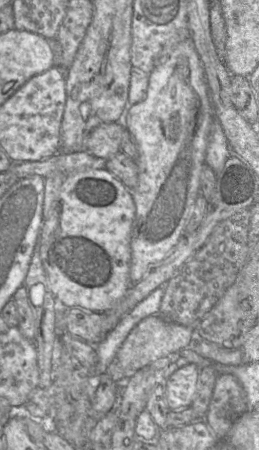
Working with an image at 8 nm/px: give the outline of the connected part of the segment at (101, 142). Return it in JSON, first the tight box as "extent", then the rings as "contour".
{"extent":[82,122,124,160],"contour":[[[117,122],[102,123],[87,136],[82,150],[108,160],[121,151],[123,133],[124,127]]]}

